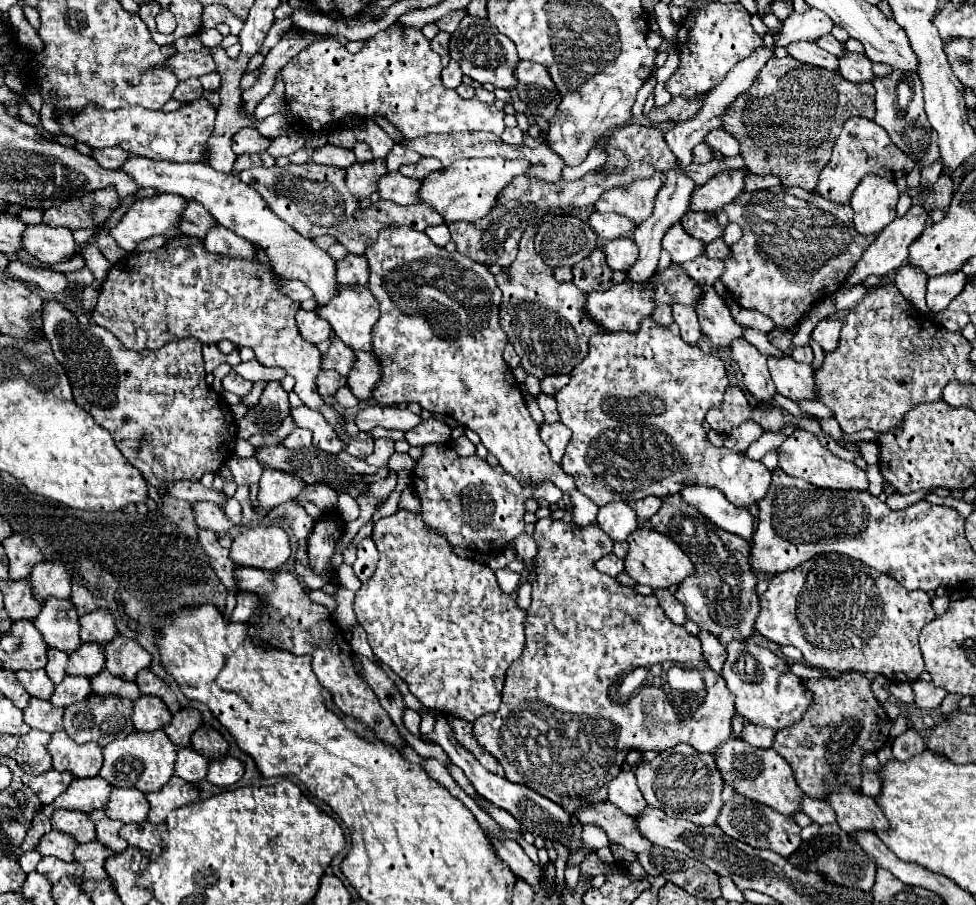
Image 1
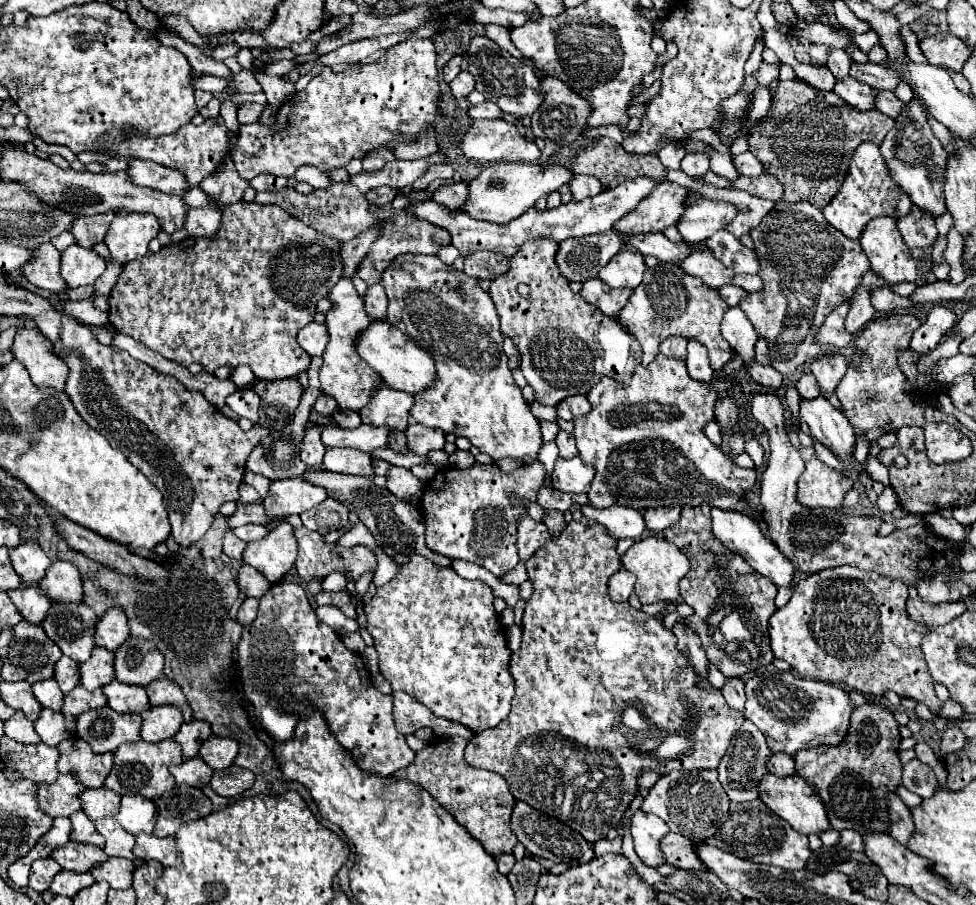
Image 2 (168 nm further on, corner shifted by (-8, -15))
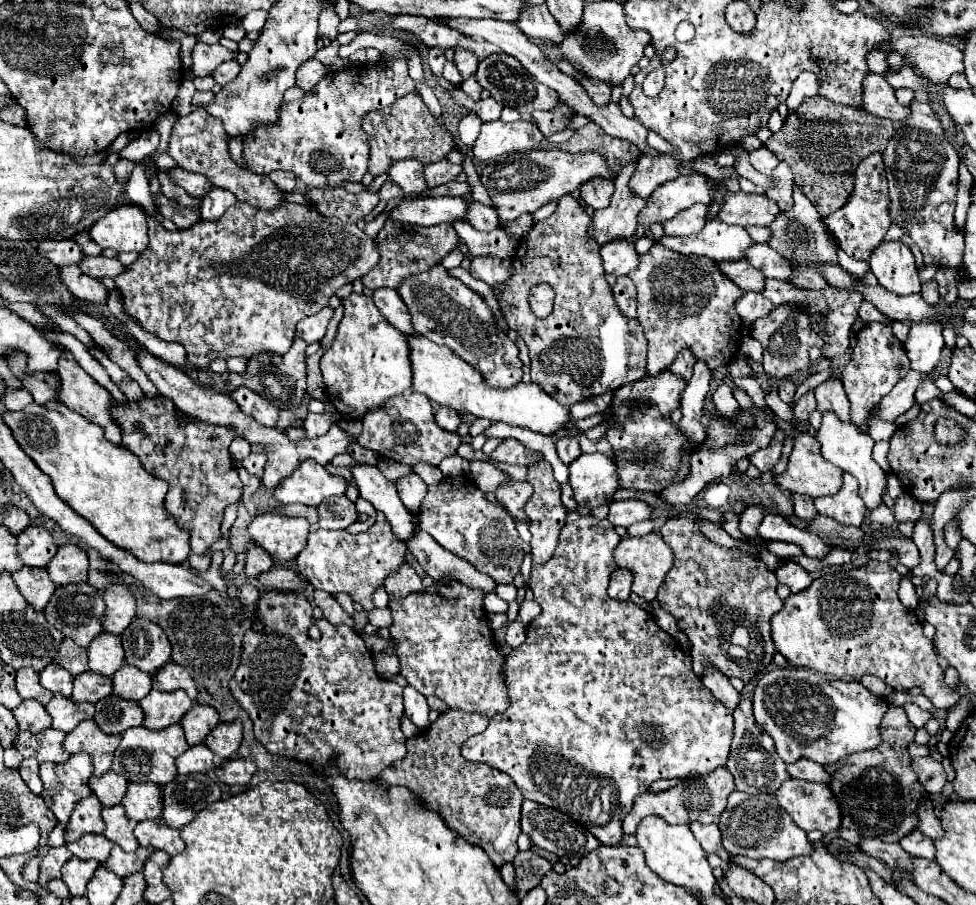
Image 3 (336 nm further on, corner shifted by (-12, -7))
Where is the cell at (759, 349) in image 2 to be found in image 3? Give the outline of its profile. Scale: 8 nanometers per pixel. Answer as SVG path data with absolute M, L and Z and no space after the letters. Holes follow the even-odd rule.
M751 336L741 339L740 350L754 361L762 362L763 347Z

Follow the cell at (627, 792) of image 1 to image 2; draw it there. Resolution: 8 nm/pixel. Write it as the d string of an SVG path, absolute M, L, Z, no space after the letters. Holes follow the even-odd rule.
M637 810L631 818L631 834L633 834L635 852L643 860L643 864L647 864L649 868L657 868L667 862L659 848L659 842L667 834L667 830L669 830L667 824L653 814L645 814Z

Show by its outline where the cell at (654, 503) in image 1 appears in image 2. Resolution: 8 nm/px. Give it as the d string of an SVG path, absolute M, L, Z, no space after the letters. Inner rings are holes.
M665 506L665 508L649 508L645 510L645 522L647 522L647 530L651 530L653 534L663 532L667 526L675 524L679 520L681 508L677 506Z

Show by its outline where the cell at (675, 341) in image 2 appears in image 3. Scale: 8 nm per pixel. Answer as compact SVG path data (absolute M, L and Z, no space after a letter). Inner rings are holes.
M683 348L681 354L677 354L673 364L669 366L669 370L673 370L673 374L681 374L685 380L689 380L691 372L693 372L693 364L695 364L693 352L689 348Z

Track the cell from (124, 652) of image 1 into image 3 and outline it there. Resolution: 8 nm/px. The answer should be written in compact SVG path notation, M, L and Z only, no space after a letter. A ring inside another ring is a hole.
M135 618L121 634L125 662L143 672L157 672L171 660L171 644L161 628L149 620Z

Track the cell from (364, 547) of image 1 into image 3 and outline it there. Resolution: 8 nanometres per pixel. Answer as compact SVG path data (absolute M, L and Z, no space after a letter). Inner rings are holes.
M403 562L397 574L389 574L389 578L385 578L385 588L391 596L401 598L401 596L407 596L409 592L419 592L423 584L415 568L409 562Z

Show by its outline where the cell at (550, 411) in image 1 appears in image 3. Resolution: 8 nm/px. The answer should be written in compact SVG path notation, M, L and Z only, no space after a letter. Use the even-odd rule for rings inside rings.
M561 436L557 440L557 454L559 454L559 458L561 458L563 464L573 462L581 454L577 438L573 438L573 436Z

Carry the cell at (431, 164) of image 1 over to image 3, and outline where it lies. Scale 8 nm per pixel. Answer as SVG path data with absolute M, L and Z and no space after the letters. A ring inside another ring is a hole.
M471 192L465 194L463 198L465 198L465 218L467 218L469 224L473 224L477 230L483 230L483 232L497 228L499 220L497 220L497 214L493 212L491 206L477 202L471 196Z

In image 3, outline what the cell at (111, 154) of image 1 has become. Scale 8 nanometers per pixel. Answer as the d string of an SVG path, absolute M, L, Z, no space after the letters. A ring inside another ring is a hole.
M169 168L169 176L179 188L189 192L191 196L203 196L211 188L209 180L205 180L205 176L201 176L197 172L185 172L181 168Z

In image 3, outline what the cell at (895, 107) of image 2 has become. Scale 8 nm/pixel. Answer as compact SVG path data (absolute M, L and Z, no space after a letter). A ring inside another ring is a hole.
M911 100L909 110L911 110L911 114L909 114L909 118L907 118L907 124L909 124L909 126L913 126L913 128L925 128L925 130L935 132L937 136L943 138L941 124L937 124L937 116L933 116L933 110L929 108L929 104Z

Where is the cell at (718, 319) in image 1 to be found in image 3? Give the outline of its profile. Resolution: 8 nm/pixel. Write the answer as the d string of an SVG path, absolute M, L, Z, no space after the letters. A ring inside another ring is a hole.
M783 378L783 380L779 380L779 398L783 400L783 402L791 402L791 398L793 398L793 392L795 392L795 384L791 382L791 380L787 380L787 378Z

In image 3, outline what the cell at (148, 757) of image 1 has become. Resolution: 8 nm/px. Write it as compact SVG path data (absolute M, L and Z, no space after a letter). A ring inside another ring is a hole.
M143 726L137 728L129 728L121 734L121 744L115 750L115 758L113 758L113 770L121 776L125 776L129 782L153 782L153 784L167 784L177 776L177 768L175 768L175 758L181 756L185 750L189 748L183 728L177 726L169 726L165 730L149 730Z

